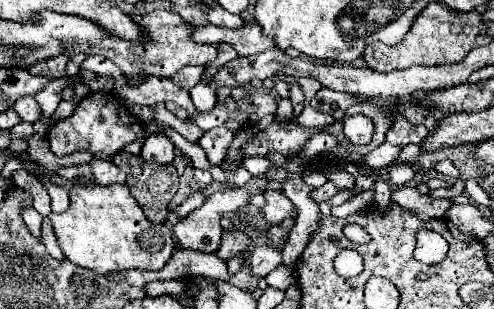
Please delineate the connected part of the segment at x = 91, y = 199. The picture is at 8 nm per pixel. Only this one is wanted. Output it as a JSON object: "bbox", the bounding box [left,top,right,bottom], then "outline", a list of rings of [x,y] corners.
{"bbox":[50,184,174,276],"outline":[[[126,184],[78,186],[70,194],[70,208],[64,214],[50,214],[50,220],[64,256],[100,276],[130,268],[162,270],[174,252],[172,232],[144,216]]]}

